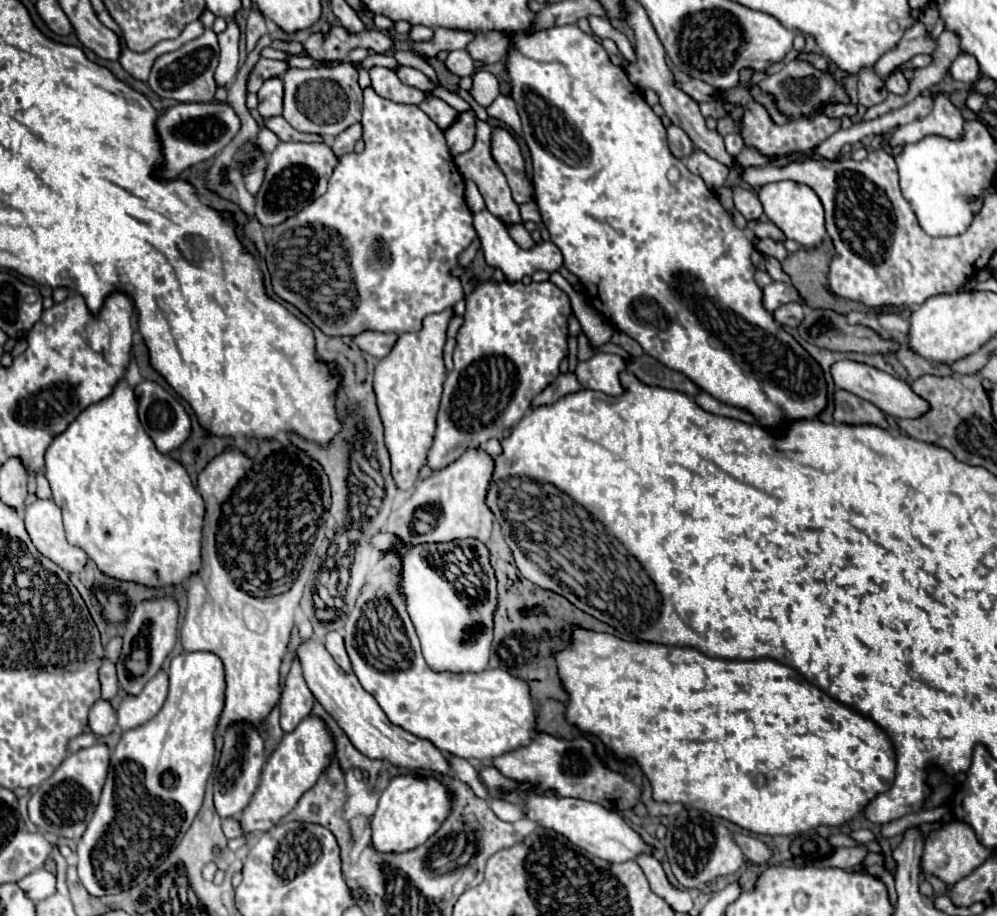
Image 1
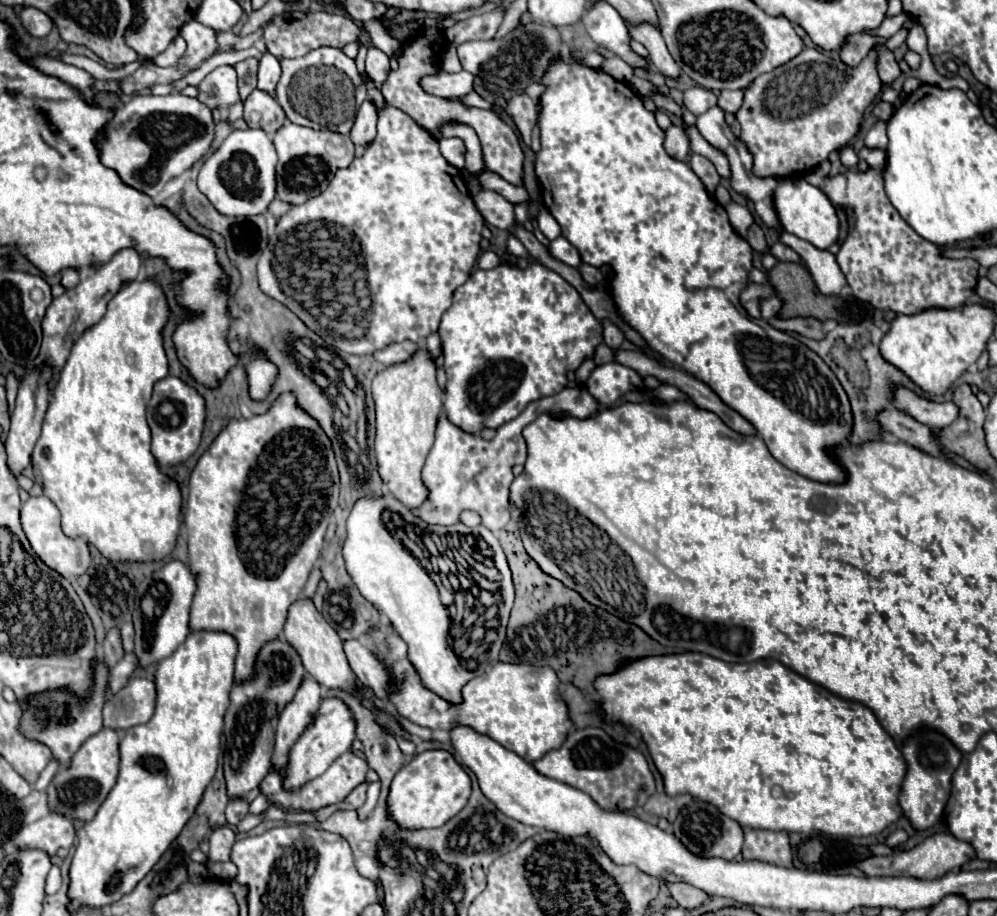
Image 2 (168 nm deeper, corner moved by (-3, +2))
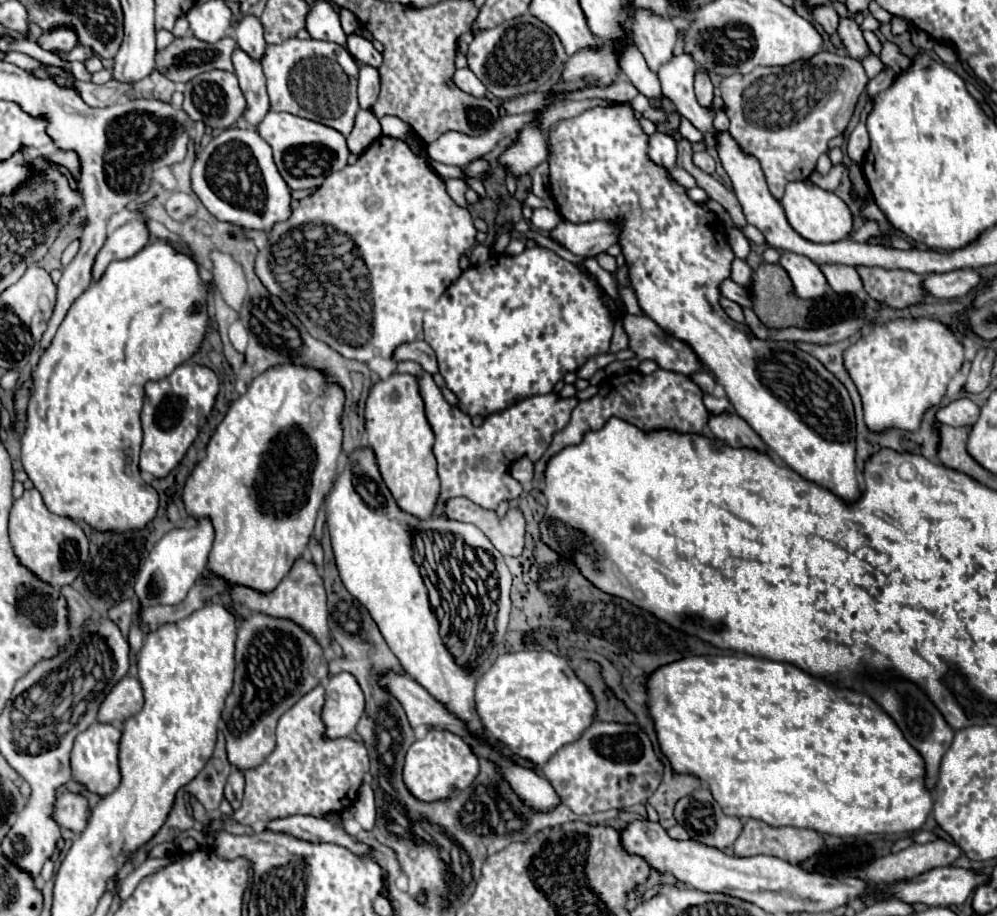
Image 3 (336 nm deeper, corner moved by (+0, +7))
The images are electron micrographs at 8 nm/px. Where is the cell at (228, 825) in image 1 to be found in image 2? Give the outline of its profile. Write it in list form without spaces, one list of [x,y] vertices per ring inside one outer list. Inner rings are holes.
[[[230,798],[226,808],[226,820],[230,826],[236,826],[244,816],[248,814],[248,802],[246,798]]]

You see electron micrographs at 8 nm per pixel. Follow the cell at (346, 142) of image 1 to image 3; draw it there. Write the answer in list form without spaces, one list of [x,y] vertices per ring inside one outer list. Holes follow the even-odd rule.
[[[361,65],[359,71],[359,105],[361,109],[371,109],[379,95],[379,73],[373,67]]]

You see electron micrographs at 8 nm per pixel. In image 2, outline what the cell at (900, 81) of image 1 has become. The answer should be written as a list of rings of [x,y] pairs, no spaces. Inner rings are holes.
[[[874,44],[876,50],[876,70],[882,82],[892,82],[900,76],[900,68],[894,60],[894,54],[884,44]]]

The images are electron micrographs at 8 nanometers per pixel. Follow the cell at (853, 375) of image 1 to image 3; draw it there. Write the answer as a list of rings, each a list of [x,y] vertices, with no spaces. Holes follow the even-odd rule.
[[[967,397],[957,399],[957,401],[937,409],[937,413],[935,413],[939,423],[945,423],[945,425],[951,425],[951,427],[973,425],[977,415],[979,415],[979,407],[971,399],[967,399]]]

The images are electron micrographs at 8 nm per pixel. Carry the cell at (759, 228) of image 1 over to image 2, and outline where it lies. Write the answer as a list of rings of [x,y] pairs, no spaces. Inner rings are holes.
[[[788,232],[780,234],[780,242],[784,242],[786,246],[790,246],[792,250],[796,250],[802,256],[808,272],[812,274],[812,278],[822,294],[838,294],[846,286],[846,276],[840,272],[840,266],[832,252],[820,250],[820,248],[812,246],[810,242],[800,240]]]

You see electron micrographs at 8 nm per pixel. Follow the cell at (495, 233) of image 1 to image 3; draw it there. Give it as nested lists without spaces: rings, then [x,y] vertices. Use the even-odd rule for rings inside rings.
[[[559,221],[551,231],[551,239],[577,257],[595,257],[617,243],[617,227],[613,223],[573,225],[569,221]]]

